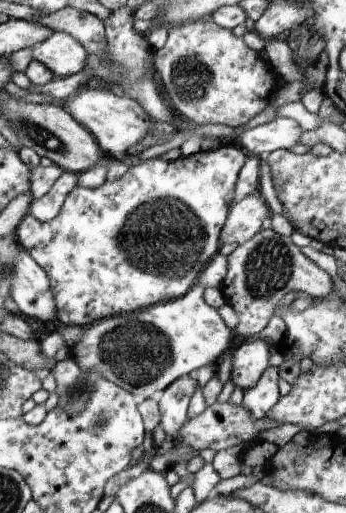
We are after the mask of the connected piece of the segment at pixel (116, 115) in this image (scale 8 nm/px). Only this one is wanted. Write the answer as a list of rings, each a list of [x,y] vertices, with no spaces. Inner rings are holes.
[[[82,85],[63,104],[61,109],[67,112],[79,125],[83,125],[92,136],[96,137],[99,146],[111,159],[123,160],[127,149],[140,143],[150,131],[153,121],[144,109],[131,98],[115,96],[109,90],[101,88],[88,88]]]

